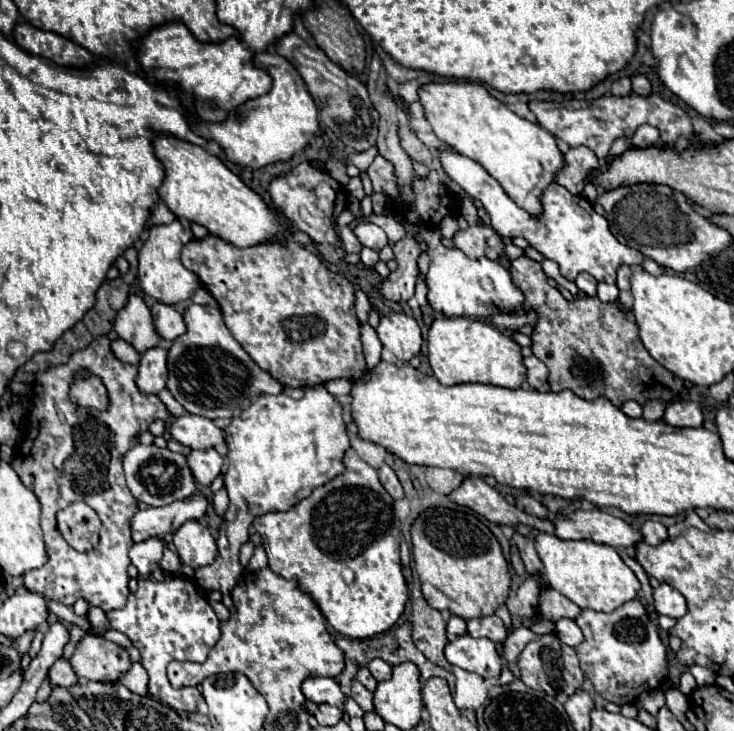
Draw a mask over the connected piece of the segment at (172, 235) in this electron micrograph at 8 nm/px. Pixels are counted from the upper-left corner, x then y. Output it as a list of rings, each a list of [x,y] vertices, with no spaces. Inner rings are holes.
[[[173,220],[171,224],[151,226],[147,232],[149,232],[149,236],[147,236],[147,240],[139,252],[139,266],[137,266],[137,278],[139,278],[141,290],[147,296],[151,296],[157,302],[163,302],[167,306],[189,300],[193,296],[193,292],[201,286],[197,276],[191,270],[187,270],[179,260],[183,244],[193,240],[191,230],[185,228],[179,220]]]

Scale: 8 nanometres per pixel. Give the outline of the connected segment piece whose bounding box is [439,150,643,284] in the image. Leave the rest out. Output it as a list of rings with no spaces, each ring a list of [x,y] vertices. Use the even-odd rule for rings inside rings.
[[[455,150],[439,152],[439,162],[445,174],[455,184],[459,184],[467,196],[479,200],[485,206],[491,218],[491,228],[501,238],[509,238],[509,240],[525,238],[529,246],[533,246],[543,258],[557,262],[561,274],[571,282],[575,282],[577,274],[587,272],[597,282],[615,284],[615,274],[621,264],[639,266],[643,262],[641,252],[629,246],[623,246],[611,234],[609,222],[593,210],[589,200],[585,200],[583,196],[573,196],[567,188],[559,186],[557,182],[549,184],[549,188],[543,192],[543,198],[541,198],[543,214],[537,220],[533,220],[523,208],[519,208],[517,204],[513,204],[513,200],[509,200],[509,196],[505,196],[505,190],[501,188],[501,184],[497,184],[497,180],[493,180],[477,162],[469,160],[467,156]]]

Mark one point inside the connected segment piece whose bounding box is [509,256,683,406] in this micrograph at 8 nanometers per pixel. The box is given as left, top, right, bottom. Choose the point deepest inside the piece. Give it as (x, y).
(590, 347)

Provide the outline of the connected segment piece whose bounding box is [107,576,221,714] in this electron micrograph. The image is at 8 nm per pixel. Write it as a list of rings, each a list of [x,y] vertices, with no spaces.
[[[169,576],[165,582],[157,582],[151,578],[139,578],[137,590],[129,594],[125,608],[107,612],[109,628],[123,632],[131,644],[141,654],[141,666],[149,674],[149,696],[161,700],[161,704],[177,710],[179,714],[191,714],[197,710],[197,702],[201,700],[201,692],[177,690],[167,680],[167,664],[173,660],[189,660],[189,662],[205,662],[209,650],[217,644],[219,618],[215,616],[209,602],[203,598],[197,582],[185,576]]]

